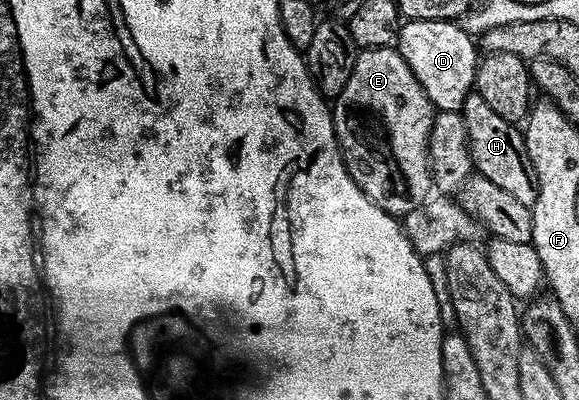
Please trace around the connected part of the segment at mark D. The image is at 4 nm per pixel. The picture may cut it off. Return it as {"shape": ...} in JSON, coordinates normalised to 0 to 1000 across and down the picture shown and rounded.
{"shape":[[[701,50],[696,53],[687,78],[684,120],[698,140],[705,170],[712,170],[718,200],[725,200],[739,250],[746,250],[751,278],[796,278],[801,250],[819,225],[819,193],[829,153],[827,118],[807,75],[800,75],[796,63],[784,50],[769,55],[760,50]]]}

